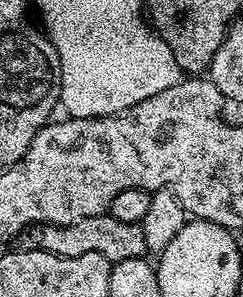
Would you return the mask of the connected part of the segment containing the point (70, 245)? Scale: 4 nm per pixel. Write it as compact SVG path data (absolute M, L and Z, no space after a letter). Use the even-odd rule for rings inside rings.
M107 215L87 217L69 225L35 224L19 234L18 245L21 249L37 249L38 251L46 251L50 255L62 255L63 257L97 253L98 255L106 255L106 259L113 263L122 259L138 259L148 253L146 237L142 235L140 224L122 223Z

